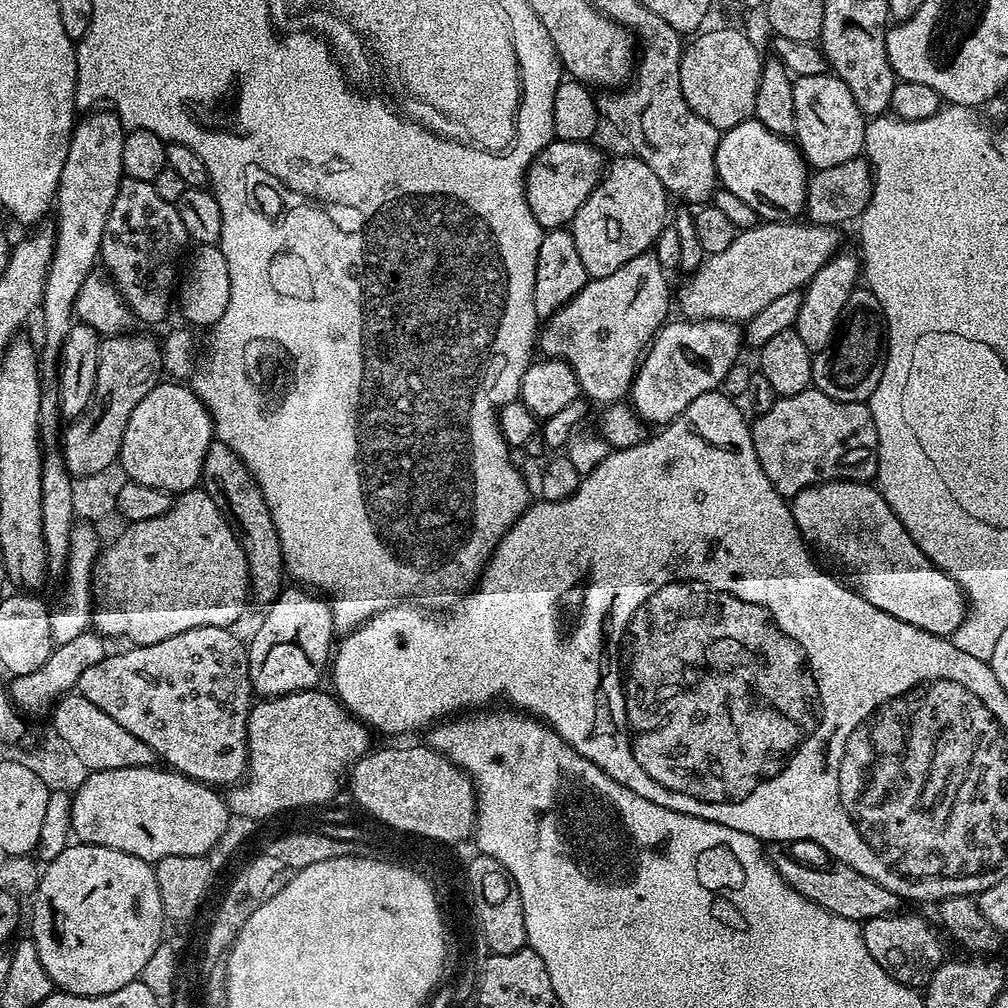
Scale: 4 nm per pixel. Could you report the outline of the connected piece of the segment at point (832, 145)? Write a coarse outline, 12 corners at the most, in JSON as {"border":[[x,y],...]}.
{"border":[[795,77],[794,140],[813,169],[863,153],[866,117],[846,82]]}

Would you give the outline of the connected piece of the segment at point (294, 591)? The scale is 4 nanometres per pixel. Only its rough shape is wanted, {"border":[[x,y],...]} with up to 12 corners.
{"border":[[300,586],[247,641],[253,693],[310,692],[334,652],[332,605]]}

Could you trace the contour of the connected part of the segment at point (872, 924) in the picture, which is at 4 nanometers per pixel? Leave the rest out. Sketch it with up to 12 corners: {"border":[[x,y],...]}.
{"border":[[920,916],[865,920],[868,956],[900,984],[930,982],[946,953]]}

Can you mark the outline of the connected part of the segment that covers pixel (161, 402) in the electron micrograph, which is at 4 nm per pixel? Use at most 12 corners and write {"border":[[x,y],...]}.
{"border":[[187,383],[134,406],[118,461],[169,494],[200,484],[214,431]]}

